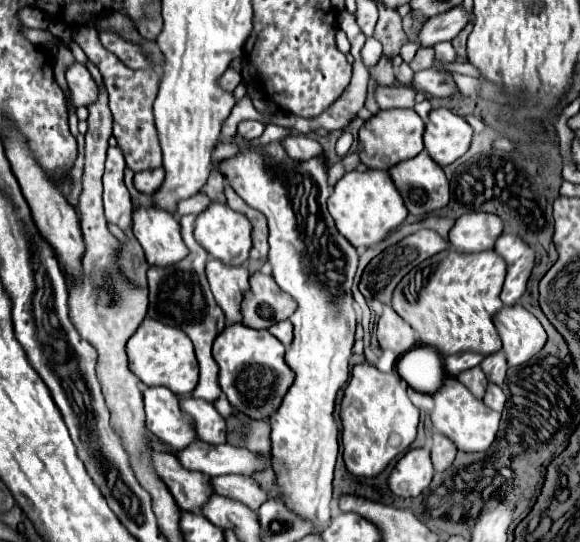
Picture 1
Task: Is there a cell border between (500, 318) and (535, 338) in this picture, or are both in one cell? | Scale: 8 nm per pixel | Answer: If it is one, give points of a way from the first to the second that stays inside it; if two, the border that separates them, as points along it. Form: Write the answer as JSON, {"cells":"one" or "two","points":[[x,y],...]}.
{"cells":"one","points":[[516,315]]}

